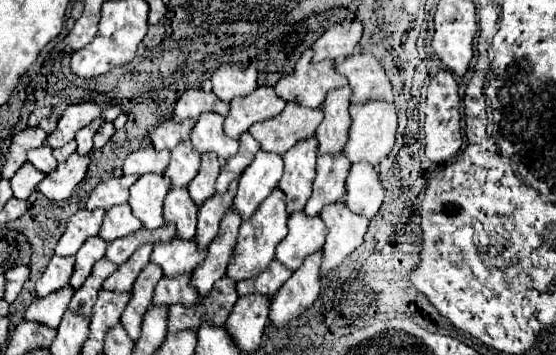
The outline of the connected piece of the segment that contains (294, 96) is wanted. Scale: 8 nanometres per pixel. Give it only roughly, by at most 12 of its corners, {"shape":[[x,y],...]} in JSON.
{"shape":[[307,50],[277,80],[285,102],[321,108],[327,92],[345,86],[331,60],[311,64]]}

